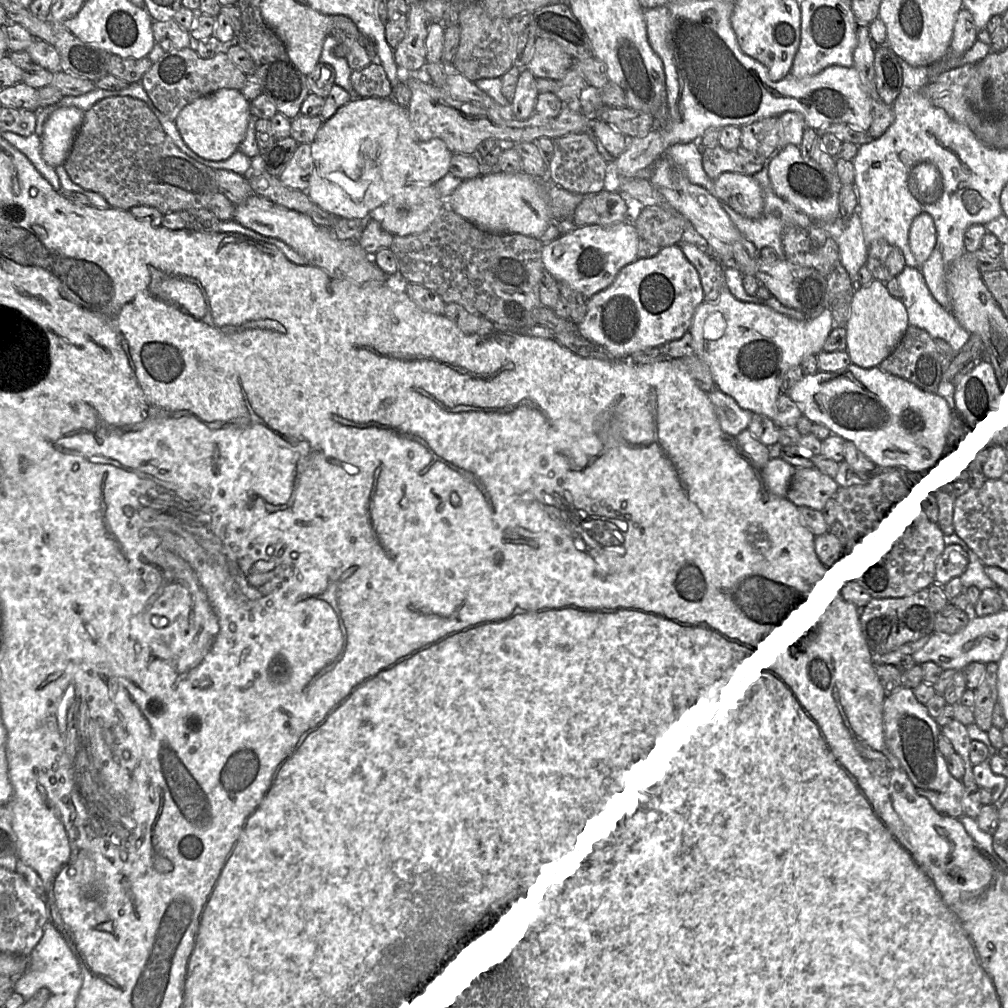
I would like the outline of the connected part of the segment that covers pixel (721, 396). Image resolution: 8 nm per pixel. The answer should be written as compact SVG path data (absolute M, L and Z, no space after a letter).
M717 388L708 393L708 398L723 432L736 438L748 429L753 413L742 409L732 397Z

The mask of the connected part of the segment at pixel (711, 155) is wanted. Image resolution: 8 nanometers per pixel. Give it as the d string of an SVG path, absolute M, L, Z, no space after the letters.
M717 145L713 148L702 148L701 154L703 169L712 180L724 172L752 176L765 168L769 159L742 146L728 151Z

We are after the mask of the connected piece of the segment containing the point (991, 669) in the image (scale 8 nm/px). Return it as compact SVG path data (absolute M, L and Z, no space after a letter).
M985 663L985 672L979 684L972 690L974 703L971 706L973 716L978 727L984 731L989 730L992 723L992 710L998 700L997 689L997 663Z

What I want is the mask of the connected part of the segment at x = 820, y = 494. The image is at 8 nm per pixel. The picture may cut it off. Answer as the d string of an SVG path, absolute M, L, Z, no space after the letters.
M816 467L795 468L786 498L797 507L821 511L830 498L835 498L839 485Z

